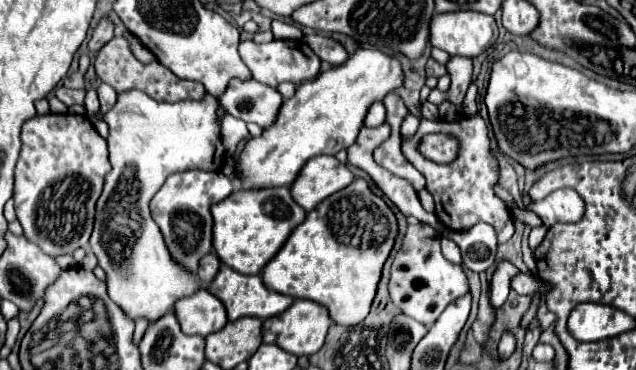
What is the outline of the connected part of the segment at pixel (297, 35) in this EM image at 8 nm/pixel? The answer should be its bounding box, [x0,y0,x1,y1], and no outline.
[271,19,303,41]

